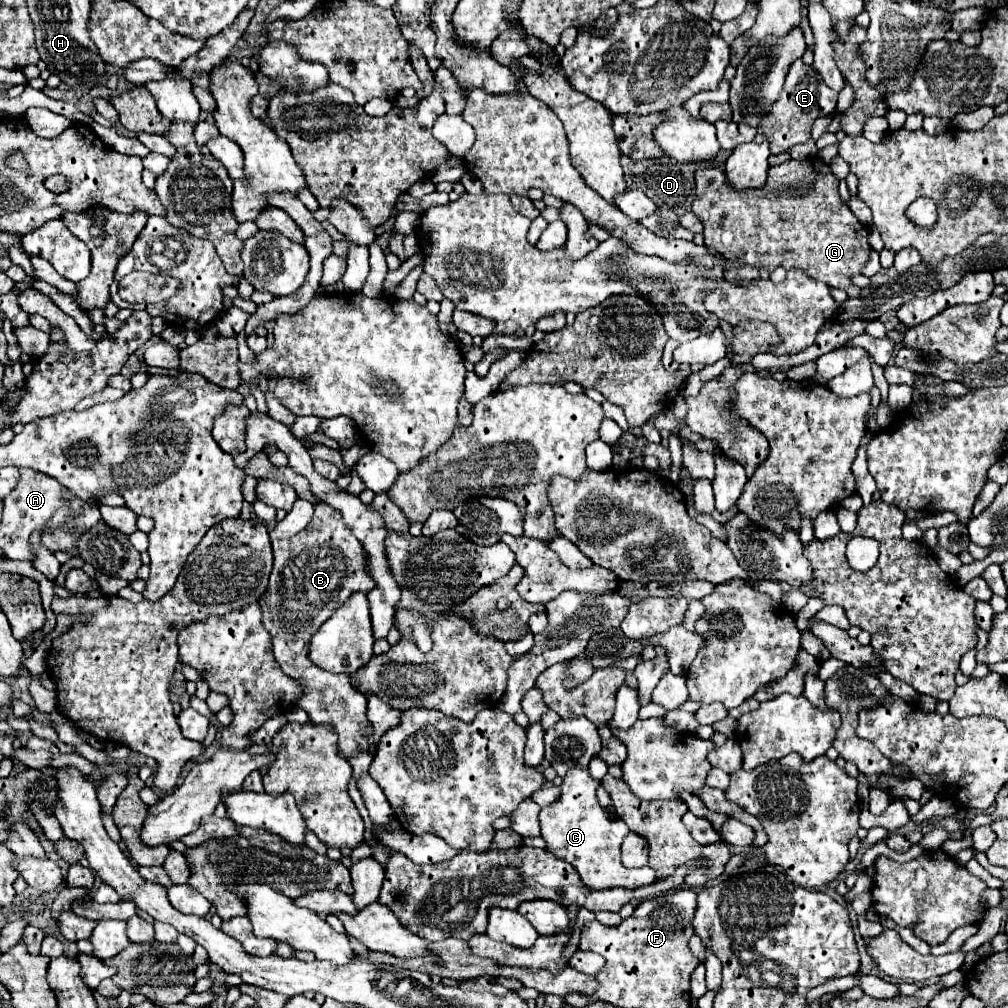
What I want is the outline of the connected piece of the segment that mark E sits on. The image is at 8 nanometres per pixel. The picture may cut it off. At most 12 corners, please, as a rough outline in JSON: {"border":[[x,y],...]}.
{"border":[[799,58],[757,136],[771,154],[811,138],[837,92]]}

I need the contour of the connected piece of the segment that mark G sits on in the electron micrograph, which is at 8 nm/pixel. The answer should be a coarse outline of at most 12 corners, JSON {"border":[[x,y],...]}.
{"border":[[817,160],[733,190],[695,172],[705,244],[769,272],[803,268],[845,290],[869,230]]}

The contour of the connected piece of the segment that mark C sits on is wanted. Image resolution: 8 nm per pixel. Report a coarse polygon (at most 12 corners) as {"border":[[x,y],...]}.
{"border":[[573,768],[541,808],[545,850],[593,890],[641,888],[651,866],[625,868],[631,832]]}

